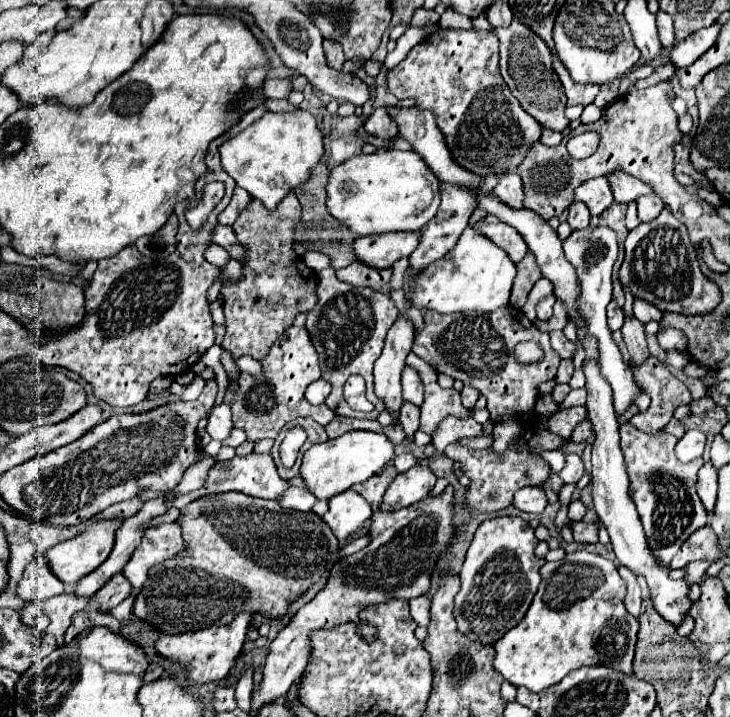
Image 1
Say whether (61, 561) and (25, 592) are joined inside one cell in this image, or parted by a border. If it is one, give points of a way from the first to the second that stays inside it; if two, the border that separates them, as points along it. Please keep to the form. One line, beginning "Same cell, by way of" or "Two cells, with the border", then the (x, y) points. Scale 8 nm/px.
Two cells, with the border (39, 557), (45, 559), (51, 565), (52, 570), (58, 575), (58, 578), (61, 578), (62, 582), (66, 584)

